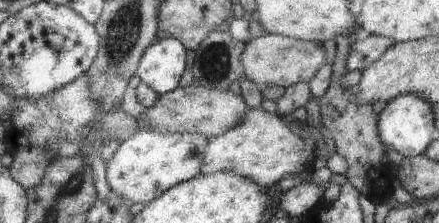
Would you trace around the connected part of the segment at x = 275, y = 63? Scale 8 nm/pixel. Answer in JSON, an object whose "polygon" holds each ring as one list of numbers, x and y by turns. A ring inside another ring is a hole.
{"polygon":[[270,33,248,39,240,54,243,77,256,86,265,85,267,87,276,85,286,88,292,84,307,82,324,64,324,60,326,60,326,56,321,44,294,40]]}

